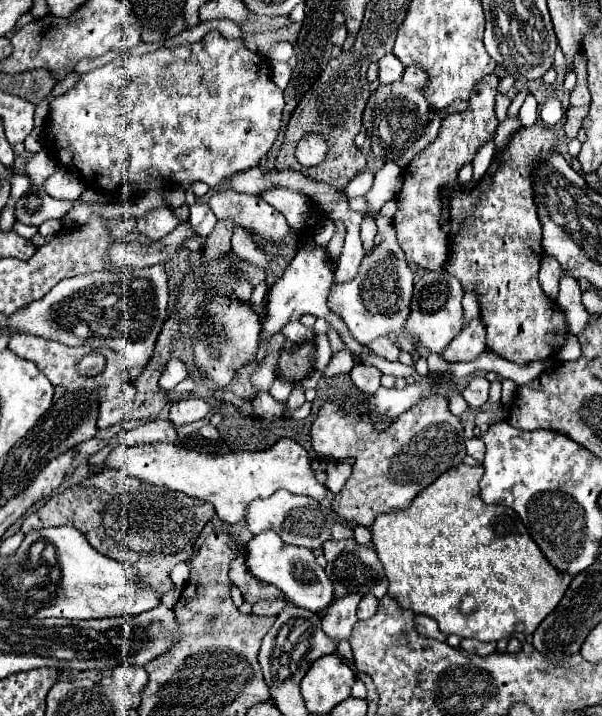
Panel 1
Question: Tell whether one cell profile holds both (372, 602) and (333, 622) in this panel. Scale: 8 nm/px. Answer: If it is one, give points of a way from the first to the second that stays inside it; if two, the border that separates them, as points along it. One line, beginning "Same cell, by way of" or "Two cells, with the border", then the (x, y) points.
Two cells, with the border (358, 620), (356, 613), (362, 595)

